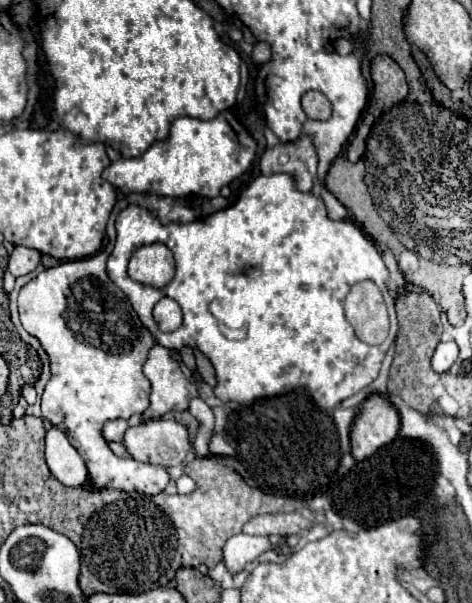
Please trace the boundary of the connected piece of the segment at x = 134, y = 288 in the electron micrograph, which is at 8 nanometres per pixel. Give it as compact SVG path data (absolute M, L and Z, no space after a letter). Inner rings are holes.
M288 174L258 176L240 194L238 202L190 224L164 226L152 212L140 206L128 206L116 218L116 232L116 246L108 258L110 280L126 294L144 326L156 336L162 346L180 350L184 344L188 344L200 348L210 358L218 378L214 392L222 400L248 404L258 398L278 396L294 388L302 388L314 398L318 406L322 406L324 410L332 410L342 400L354 396L376 380L384 358L382 351L392 345L398 332L394 298L390 296L386 286L388 270L374 244L352 222L330 220L324 202L310 192L296 192L296 184ZM154 242L162 242L164 246L168 246L176 258L176 276L164 290L142 286L126 274L130 256L140 246ZM362 280L372 280L378 288L384 288L384 300L390 320L389 335L384 347L360 342L354 336L352 326L344 318L344 298L350 288ZM164 294L176 300L184 314L182 328L174 332L162 332L152 318L152 308L160 298L164 298ZM220 324L226 324L228 328L246 326L248 336L244 340L228 340L218 330Z

